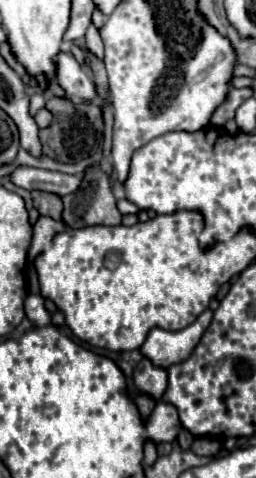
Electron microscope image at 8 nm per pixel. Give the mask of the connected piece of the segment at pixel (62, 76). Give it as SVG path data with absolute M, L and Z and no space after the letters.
M70 53L56 55L56 81L72 97L82 97L82 99L98 97L96 83L88 77L88 73Z

